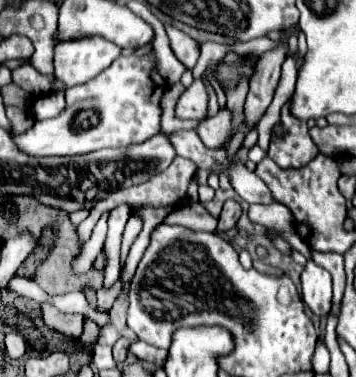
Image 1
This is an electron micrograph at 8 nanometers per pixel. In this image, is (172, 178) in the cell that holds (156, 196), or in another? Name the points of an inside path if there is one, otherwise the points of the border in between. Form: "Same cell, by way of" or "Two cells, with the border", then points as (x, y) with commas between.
Same cell, by way of (164, 187)

